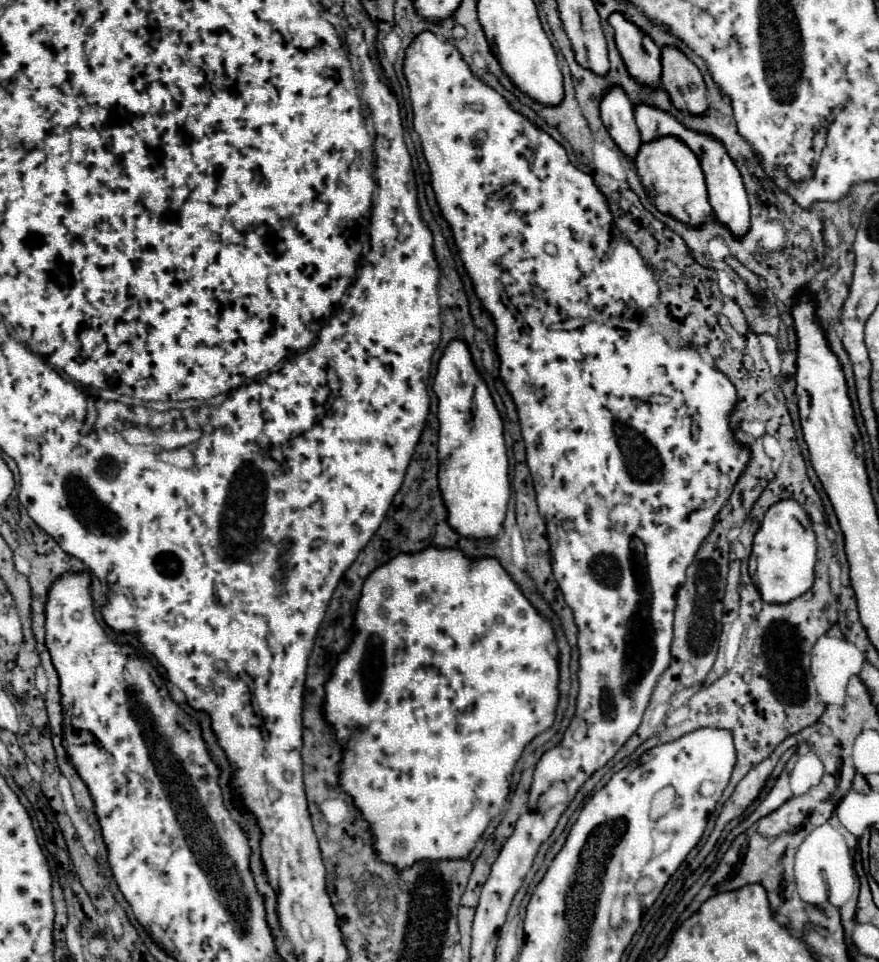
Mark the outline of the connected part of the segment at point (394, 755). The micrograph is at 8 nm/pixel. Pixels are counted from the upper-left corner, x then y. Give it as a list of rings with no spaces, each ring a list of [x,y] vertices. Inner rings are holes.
[[[430,546],[420,554],[396,554],[392,562],[378,566],[364,580],[352,626],[356,626],[352,646],[344,654],[340,654],[336,666],[332,668],[330,680],[324,684],[324,716],[328,718],[328,722],[332,722],[336,738],[344,742],[344,770],[340,770],[340,790],[352,794],[352,802],[360,806],[360,814],[364,814],[364,818],[372,822],[372,834],[376,834],[376,850],[380,850],[380,858],[384,858],[384,862],[392,862],[394,866],[400,866],[400,870],[404,870],[404,866],[412,866],[412,862],[420,860],[438,862],[448,858],[468,858],[468,854],[488,828],[490,820],[498,816],[504,800],[508,798],[510,776],[518,758],[522,756],[522,750],[538,734],[546,732],[554,724],[556,708],[560,702],[560,670],[558,660],[548,652],[548,644],[554,642],[552,622],[542,616],[528,598],[524,598],[514,578],[502,568],[496,558],[484,556],[470,560],[462,550],[436,550]],[[452,556],[458,556],[456,564],[450,564]]]

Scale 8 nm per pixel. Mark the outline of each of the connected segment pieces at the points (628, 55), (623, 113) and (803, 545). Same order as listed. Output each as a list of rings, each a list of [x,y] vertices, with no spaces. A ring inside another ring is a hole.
[[[612,12],[608,18],[616,32],[616,46],[628,72],[648,86],[660,84],[660,46],[644,34],[634,22],[630,22],[622,12]]]
[[[610,86],[600,102],[602,122],[608,128],[616,146],[628,156],[634,158],[640,148],[640,132],[634,122],[634,104],[622,86]]]
[[[780,500],[768,508],[760,530],[754,536],[752,560],[756,564],[754,582],[766,602],[786,604],[812,586],[816,564],[816,538],[808,514],[796,500]]]

